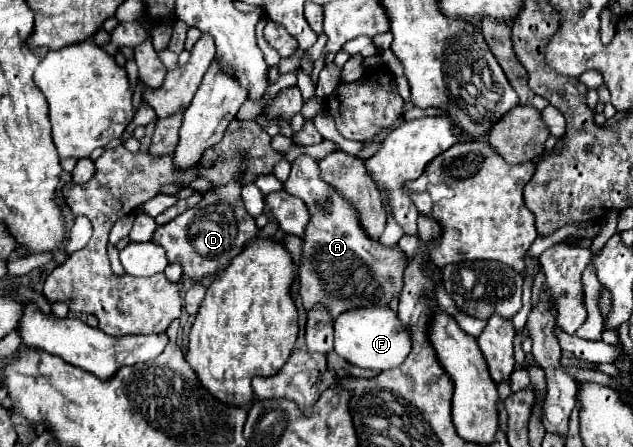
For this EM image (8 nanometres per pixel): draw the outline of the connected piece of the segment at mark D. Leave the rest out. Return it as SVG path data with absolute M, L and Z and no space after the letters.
M242 178L234 180L236 182L228 182L226 186L212 188L202 196L202 200L194 208L188 208L184 214L176 216L166 226L158 226L154 232L152 240L166 250L168 262L180 262L184 274L194 280L202 280L204 276L216 274L242 252L248 240L258 234L254 218L246 212L240 196Z

